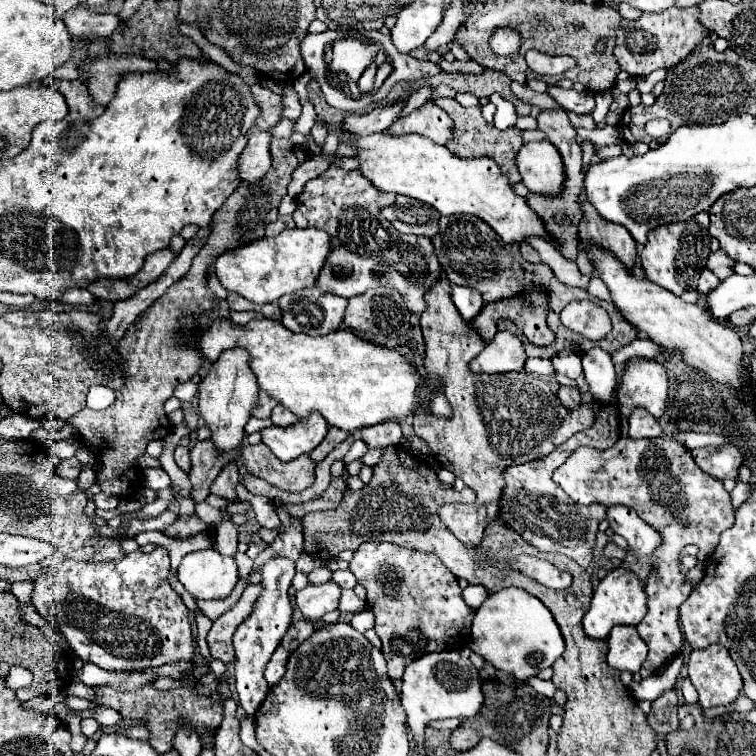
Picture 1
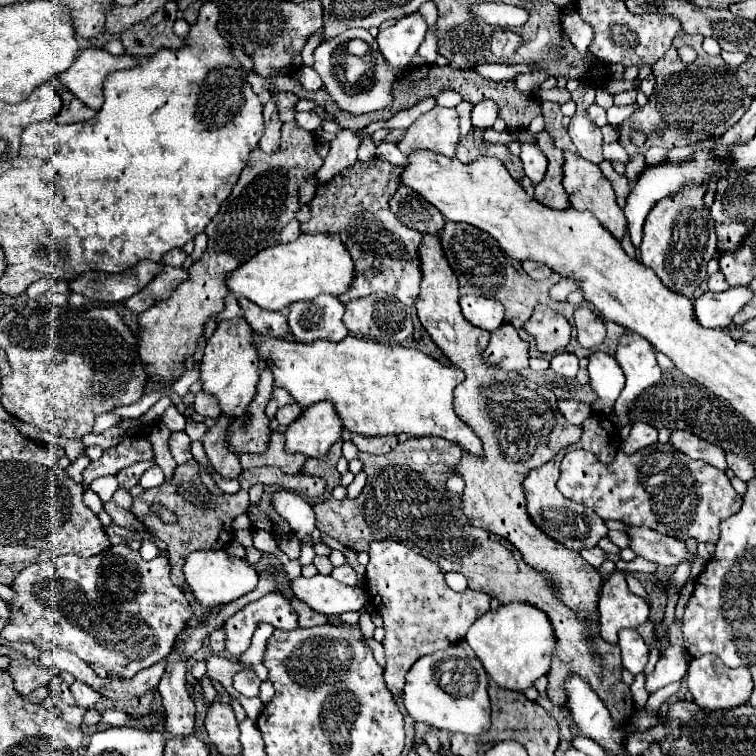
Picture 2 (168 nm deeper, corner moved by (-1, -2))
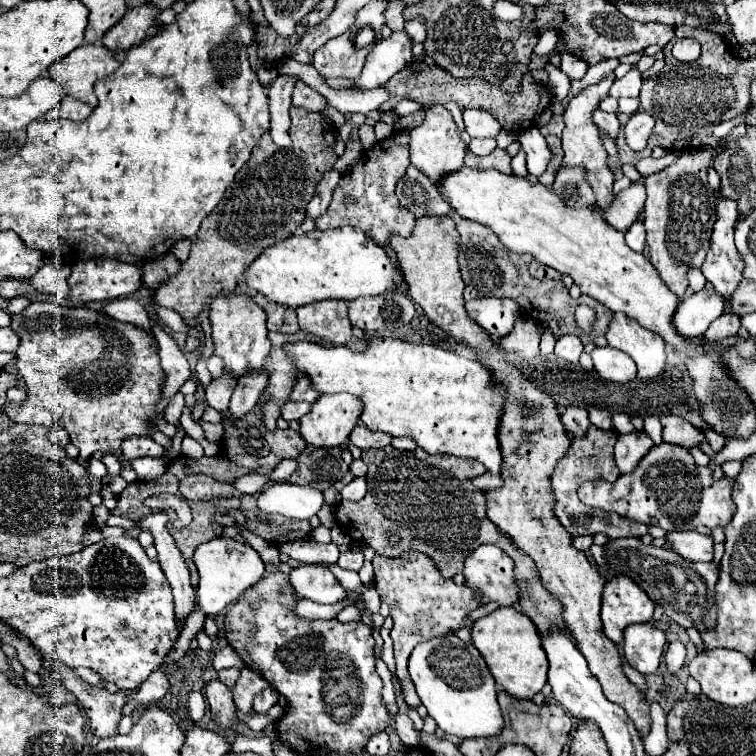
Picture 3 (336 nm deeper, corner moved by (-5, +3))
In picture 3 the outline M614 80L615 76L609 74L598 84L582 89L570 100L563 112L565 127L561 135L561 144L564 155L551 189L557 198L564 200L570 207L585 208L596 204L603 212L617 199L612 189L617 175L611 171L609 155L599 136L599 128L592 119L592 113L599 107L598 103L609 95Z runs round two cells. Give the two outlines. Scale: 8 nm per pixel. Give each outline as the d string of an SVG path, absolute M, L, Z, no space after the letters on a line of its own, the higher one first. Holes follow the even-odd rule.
M607 75L596 85L589 85L586 89L582 89L578 95L575 95L568 103L563 112L565 127L561 135L561 144L564 152L562 164L564 166L579 166L585 171L585 180L590 185L595 196L595 204L601 209L601 212L611 207L613 201L617 199L612 189L613 183L617 175L611 171L610 158L602 140L599 136L599 128L595 125L592 119L592 113L599 107L600 103L606 96L609 95L610 88L614 83L615 76Z
M561 164L551 189L557 198L564 200L570 207L585 208L595 205L594 192L585 180L583 167Z

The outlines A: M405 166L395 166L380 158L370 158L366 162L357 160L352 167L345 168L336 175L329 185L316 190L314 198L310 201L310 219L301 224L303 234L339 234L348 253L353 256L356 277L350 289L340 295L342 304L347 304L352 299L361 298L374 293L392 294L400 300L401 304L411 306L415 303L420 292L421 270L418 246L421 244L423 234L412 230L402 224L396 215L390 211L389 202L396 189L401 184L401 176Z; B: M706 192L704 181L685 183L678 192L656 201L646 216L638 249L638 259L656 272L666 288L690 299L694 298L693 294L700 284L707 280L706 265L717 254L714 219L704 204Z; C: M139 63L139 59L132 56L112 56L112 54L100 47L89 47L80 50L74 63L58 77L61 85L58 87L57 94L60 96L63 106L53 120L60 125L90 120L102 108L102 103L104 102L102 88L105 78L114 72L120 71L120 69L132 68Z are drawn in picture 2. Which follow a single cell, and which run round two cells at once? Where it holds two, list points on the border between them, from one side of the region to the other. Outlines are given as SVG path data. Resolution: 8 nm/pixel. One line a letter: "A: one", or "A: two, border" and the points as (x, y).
A: one
B: one
C: two, border (61, 85), (79, 99), (96, 111)

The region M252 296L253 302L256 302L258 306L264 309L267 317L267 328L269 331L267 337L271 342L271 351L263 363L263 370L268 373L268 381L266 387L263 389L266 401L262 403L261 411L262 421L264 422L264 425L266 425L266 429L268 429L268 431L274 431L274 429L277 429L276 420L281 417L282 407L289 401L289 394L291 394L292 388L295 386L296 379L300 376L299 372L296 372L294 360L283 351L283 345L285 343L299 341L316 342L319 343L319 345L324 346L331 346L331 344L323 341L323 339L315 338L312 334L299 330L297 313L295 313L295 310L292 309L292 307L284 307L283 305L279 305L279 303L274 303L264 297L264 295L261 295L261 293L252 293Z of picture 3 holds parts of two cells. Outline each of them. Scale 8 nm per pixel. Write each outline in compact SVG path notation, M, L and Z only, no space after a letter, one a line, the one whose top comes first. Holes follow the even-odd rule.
M252 293L253 302L264 309L267 317L267 328L269 332L280 332L285 334L297 333L299 323L297 313L292 307L284 307L279 303L268 300L261 293Z
M302 330L292 334L269 332L267 337L271 342L271 351L263 363L263 370L268 373L268 381L263 389L266 401L262 403L261 411L266 429L274 431L277 429L276 420L281 417L282 407L289 401L289 394L300 376L299 372L296 372L294 360L283 351L283 345L299 341L316 342L324 346L331 346L331 344Z

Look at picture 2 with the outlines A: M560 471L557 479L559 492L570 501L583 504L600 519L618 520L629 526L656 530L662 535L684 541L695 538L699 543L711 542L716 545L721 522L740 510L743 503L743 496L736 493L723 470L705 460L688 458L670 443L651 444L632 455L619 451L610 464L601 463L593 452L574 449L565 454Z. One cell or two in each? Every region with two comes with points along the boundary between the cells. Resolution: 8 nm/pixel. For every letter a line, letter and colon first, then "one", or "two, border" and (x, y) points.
A: one

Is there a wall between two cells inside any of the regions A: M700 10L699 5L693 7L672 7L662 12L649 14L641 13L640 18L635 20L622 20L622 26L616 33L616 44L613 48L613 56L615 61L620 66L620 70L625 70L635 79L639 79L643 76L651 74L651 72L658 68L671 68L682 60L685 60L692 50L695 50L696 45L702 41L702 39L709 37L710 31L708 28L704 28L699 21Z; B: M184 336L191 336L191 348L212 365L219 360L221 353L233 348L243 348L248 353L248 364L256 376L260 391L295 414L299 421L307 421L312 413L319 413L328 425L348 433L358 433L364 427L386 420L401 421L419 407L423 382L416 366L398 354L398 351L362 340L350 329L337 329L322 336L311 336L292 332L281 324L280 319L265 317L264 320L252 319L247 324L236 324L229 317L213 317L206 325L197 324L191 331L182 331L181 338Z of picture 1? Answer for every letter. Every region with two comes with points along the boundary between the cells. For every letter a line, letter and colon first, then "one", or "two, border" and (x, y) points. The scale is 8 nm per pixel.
A: one
B: one

